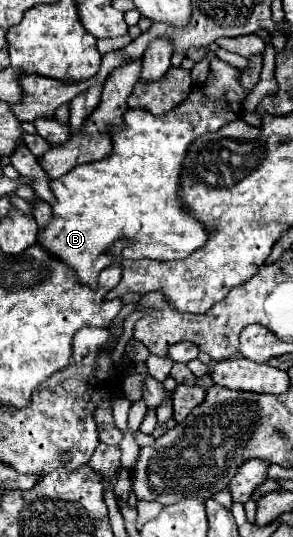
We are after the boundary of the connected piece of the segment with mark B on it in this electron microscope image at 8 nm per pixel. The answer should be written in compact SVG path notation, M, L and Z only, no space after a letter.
M210 61L210 77L208 77L208 93L204 87L194 87L190 95L172 111L164 115L152 115L146 109L128 109L124 117L124 125L112 129L112 133L120 133L120 137L112 135L114 151L110 157L88 163L88 165L76 165L68 175L62 175L60 179L54 179L50 183L50 189L56 195L56 203L52 205L54 219L52 223L38 233L38 243L52 251L52 255L64 259L70 267L76 269L78 279L82 283L88 283L92 287L92 279L98 279L98 273L108 267L114 257L106 255L108 247L116 239L132 239L134 245L122 251L122 259L156 259L156 261L172 261L172 259L184 259L192 255L196 249L204 247L208 237L212 235L210 229L200 225L200 221L194 221L180 199L180 165L184 163L184 157L188 153L188 145L196 141L196 137L202 137L204 133L212 133L220 129L224 123L230 123L240 117L242 105L248 97L248 89L240 83L240 69L220 61Z

